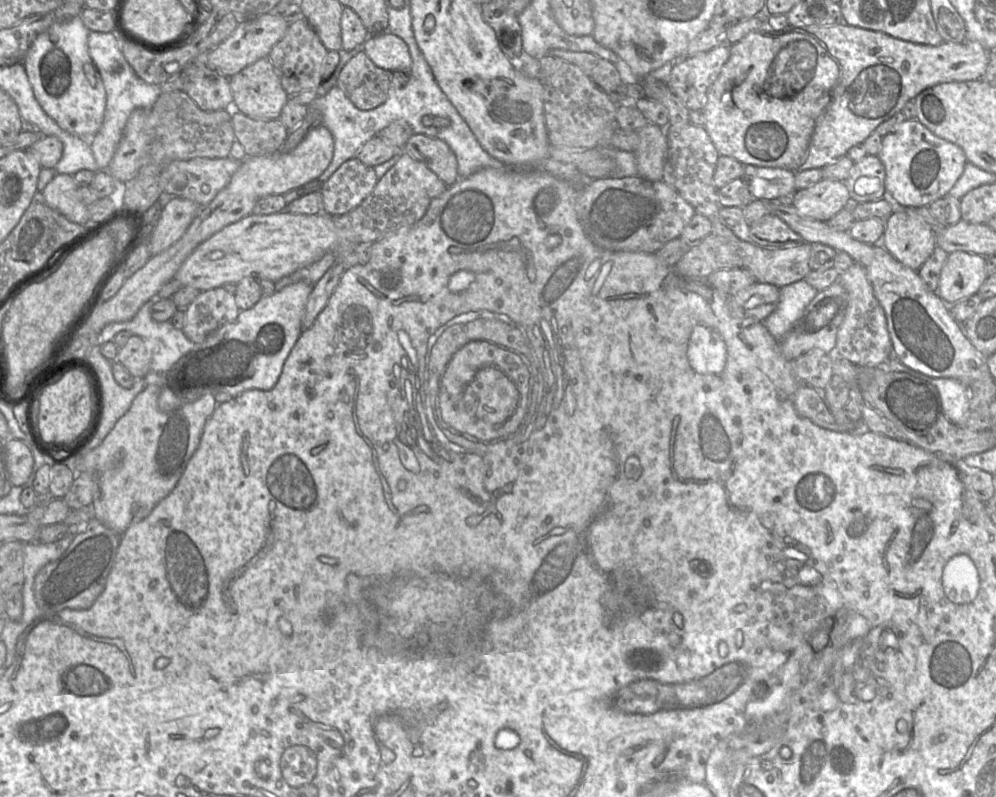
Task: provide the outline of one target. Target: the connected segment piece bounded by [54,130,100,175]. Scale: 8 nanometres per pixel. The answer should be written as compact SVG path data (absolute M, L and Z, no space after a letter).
M65 130L58 134L63 143L63 154L60 161L54 167L57 174L74 175L80 170L100 170L94 158L90 142L77 137Z

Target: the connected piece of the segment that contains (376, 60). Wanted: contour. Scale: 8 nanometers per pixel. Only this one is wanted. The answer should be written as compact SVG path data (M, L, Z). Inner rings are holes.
M387 31L369 35L363 43L363 50L370 60L380 68L410 75L412 58L407 44L397 35Z

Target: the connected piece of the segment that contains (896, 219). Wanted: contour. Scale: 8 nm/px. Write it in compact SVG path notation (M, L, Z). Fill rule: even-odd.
M908 207L895 208L897 209L885 219L885 231L880 244L900 263L913 270L918 270L936 247L936 233L922 223L916 214L908 214L906 210Z

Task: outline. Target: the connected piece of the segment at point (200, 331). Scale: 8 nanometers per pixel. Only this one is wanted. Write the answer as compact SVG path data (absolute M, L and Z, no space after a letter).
M224 287L201 291L185 309L182 330L190 341L200 344L212 332L234 321L239 312L234 295Z

